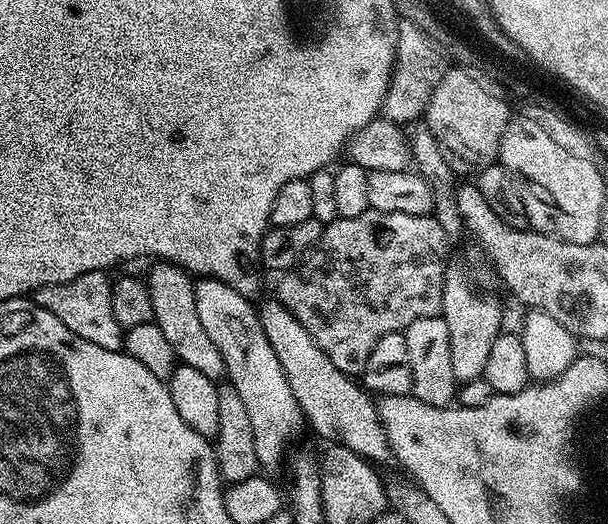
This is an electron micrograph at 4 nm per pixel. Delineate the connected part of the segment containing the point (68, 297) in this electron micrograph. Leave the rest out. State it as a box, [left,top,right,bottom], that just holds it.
[34,271,125,351]

